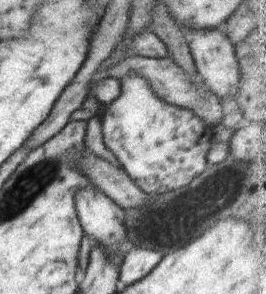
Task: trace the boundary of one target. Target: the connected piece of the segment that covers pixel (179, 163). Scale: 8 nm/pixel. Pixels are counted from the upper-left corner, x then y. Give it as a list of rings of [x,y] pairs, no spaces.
[[[129,72],[119,81],[120,95],[101,113],[102,133],[106,147],[113,152],[136,186],[139,186],[145,193],[169,194],[171,191],[176,194],[209,166],[206,158],[210,147],[206,141],[209,130],[192,110],[169,104],[159,98],[151,88],[151,84],[137,72]]]

